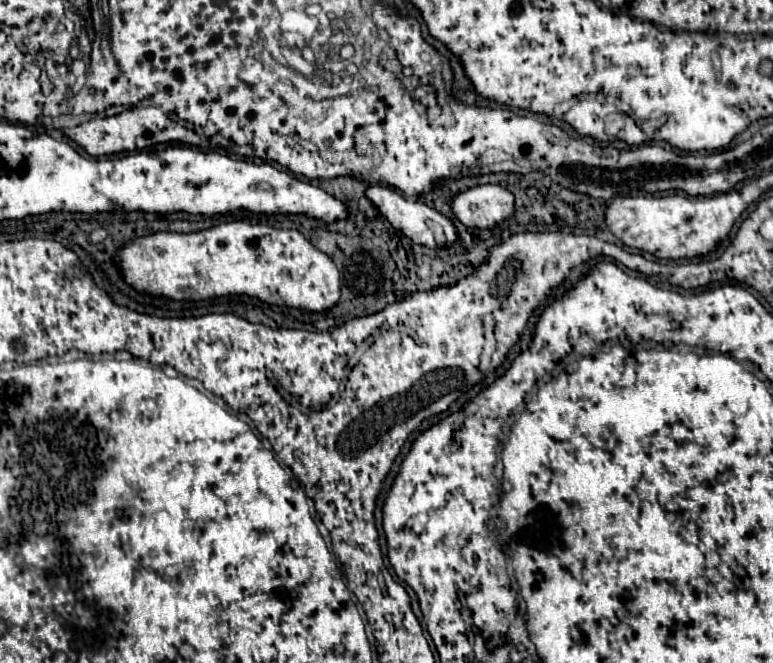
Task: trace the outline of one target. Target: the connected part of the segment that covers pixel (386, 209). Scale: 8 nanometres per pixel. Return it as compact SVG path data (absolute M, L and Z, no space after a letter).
M371 186L367 188L367 198L381 210L381 214L407 238L411 238L415 244L427 246L427 248L443 248L447 244L455 244L457 240L457 226L453 220L437 212L435 208L429 208L425 202L409 202L399 192L387 188L387 186Z

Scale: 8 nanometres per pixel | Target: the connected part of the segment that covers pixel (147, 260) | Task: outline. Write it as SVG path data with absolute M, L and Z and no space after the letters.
M225 222L213 226L209 230L191 232L191 234L171 234L157 232L151 236L143 236L127 244L117 254L117 264L123 270L123 278L133 288L153 294L165 296L173 300L205 300L213 296L229 296L229 294L247 294L255 296L263 302L277 306L293 306L301 310L327 310L339 302L339 272L333 260L313 248L297 230L279 230L271 226L253 226L247 222Z

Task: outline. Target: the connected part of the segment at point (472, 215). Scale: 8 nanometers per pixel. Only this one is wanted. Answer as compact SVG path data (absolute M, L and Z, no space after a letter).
M485 184L469 188L453 198L453 212L465 226L491 230L499 226L503 220L513 216L515 202L509 190Z

